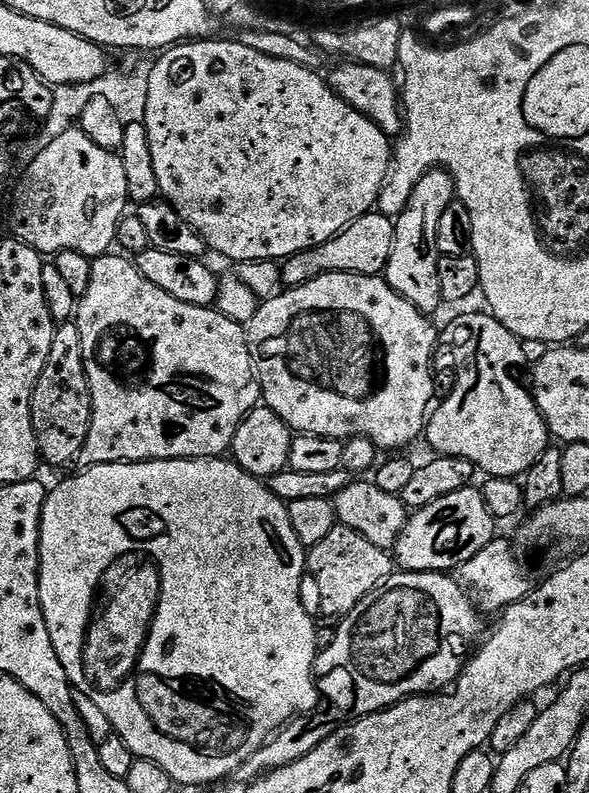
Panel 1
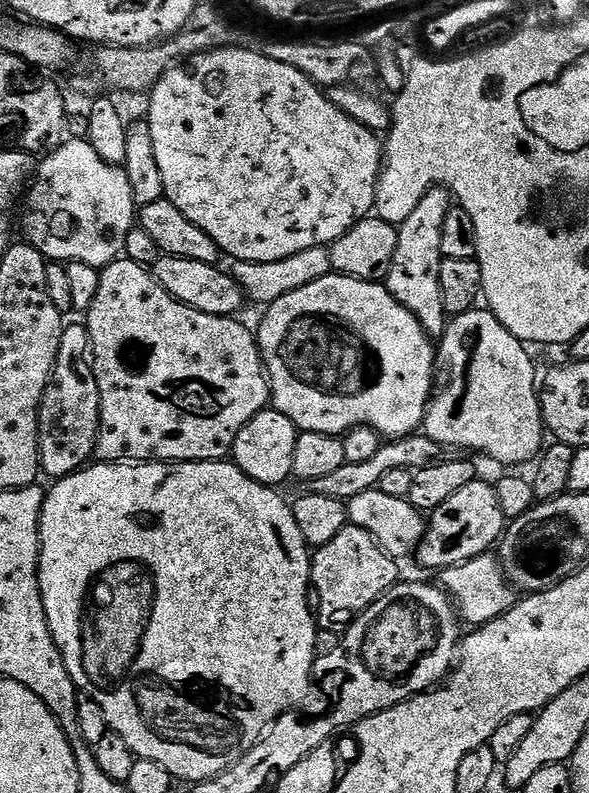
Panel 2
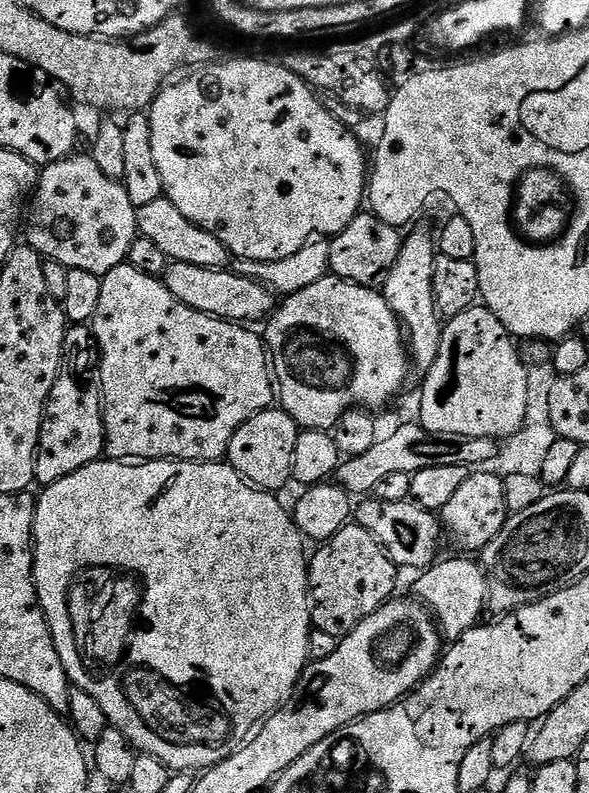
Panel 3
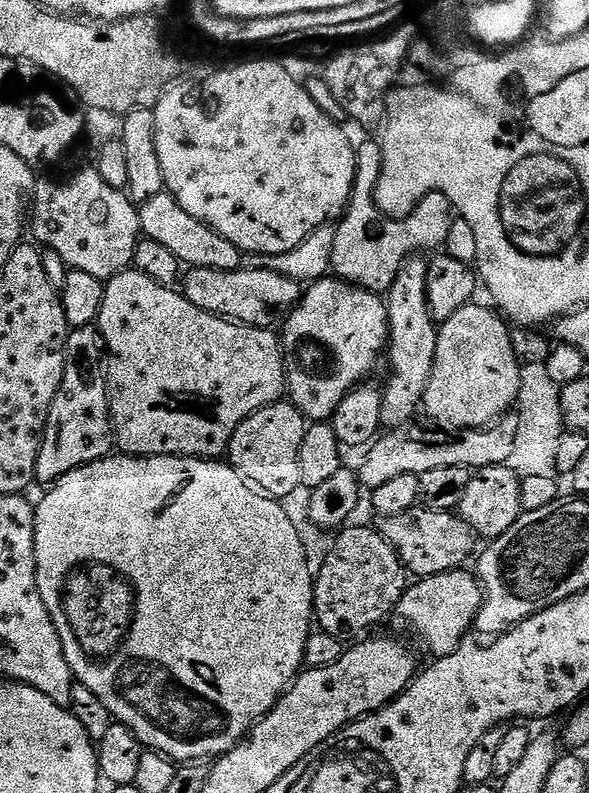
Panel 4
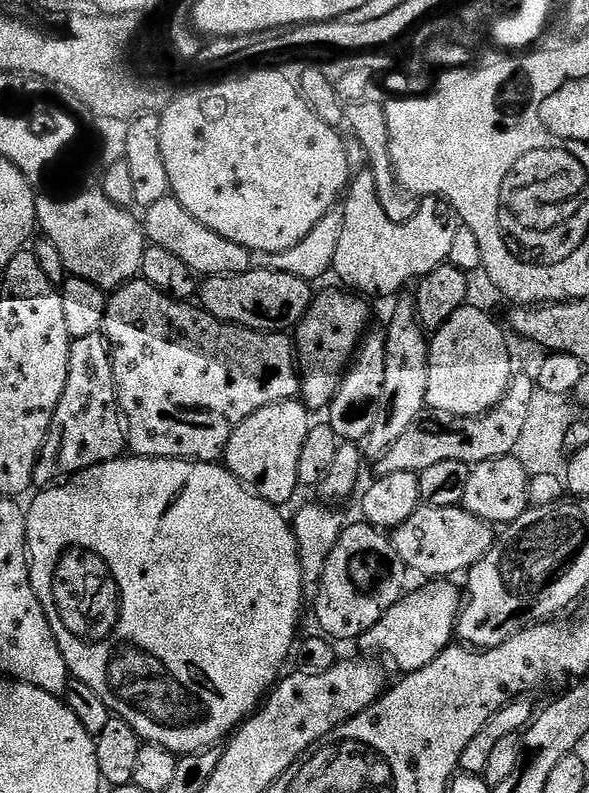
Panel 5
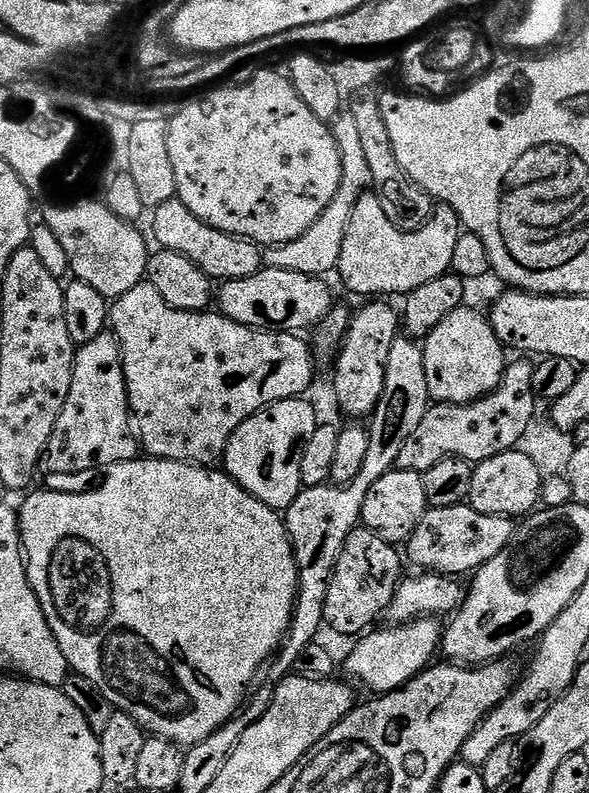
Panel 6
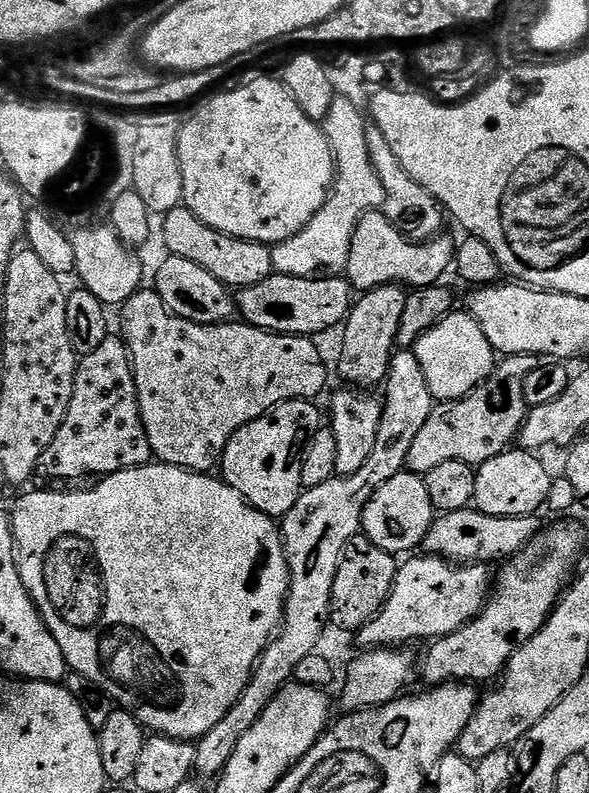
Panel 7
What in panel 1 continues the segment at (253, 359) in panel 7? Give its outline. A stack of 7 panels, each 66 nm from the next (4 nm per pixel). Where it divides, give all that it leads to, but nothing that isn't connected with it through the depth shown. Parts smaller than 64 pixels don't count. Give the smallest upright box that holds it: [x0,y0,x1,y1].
[74,254,261,468]

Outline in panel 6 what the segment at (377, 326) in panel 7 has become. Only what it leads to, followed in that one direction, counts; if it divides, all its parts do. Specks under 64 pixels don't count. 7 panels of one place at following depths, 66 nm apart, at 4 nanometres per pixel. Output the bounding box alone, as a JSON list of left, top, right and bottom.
[336,302,402,421]

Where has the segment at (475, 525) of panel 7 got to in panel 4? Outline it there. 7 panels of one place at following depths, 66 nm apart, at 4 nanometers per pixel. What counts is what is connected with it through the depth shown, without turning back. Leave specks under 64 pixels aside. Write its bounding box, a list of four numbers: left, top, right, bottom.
[378,507,478,577]

